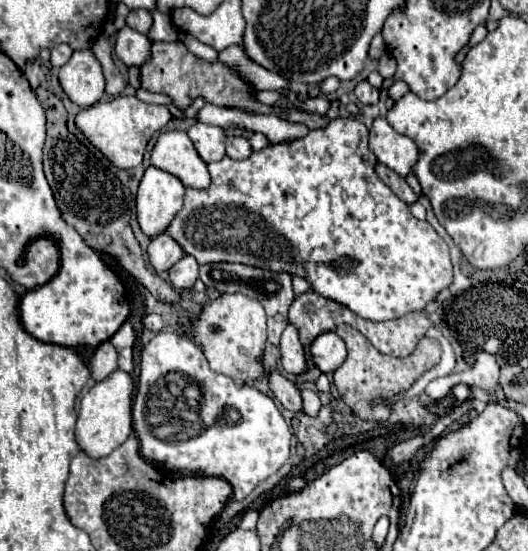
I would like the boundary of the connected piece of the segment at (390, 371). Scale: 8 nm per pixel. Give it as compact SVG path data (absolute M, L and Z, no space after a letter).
M349 325L337 327L337 335L347 343L347 359L333 373L333 379L335 379L335 385L337 385L339 393L343 395L345 403L363 421L387 421L389 411L391 411L389 405L371 407L371 401L375 397L393 397L393 395L397 395L401 391L409 390L409 387L425 371L429 371L431 367L435 367L439 363L439 359L441 359L441 345L439 345L437 339L431 339L431 337L423 337L411 355L397 359L397 357L389 357L389 355L379 353L365 335L361 335L359 331L355 331Z

